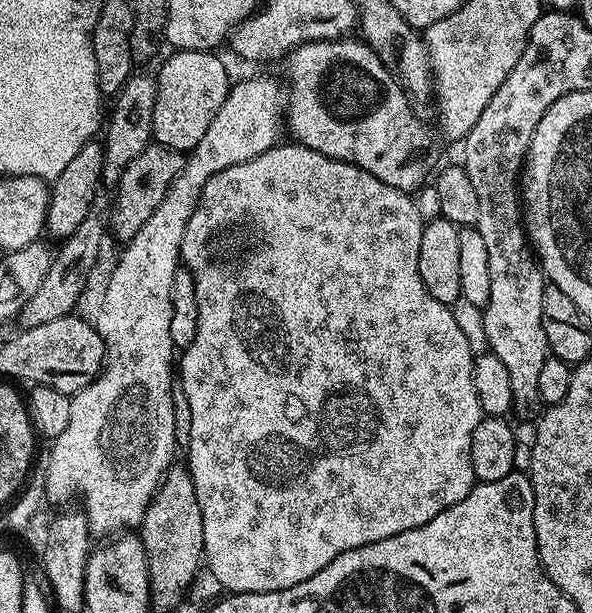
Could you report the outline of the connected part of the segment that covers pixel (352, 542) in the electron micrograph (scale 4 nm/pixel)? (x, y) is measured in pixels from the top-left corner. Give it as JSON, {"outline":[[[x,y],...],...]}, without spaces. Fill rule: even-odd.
{"outline":[[[284,141],[271,147],[266,153],[254,157],[250,161],[242,161],[242,165],[230,165],[230,169],[222,169],[206,181],[202,189],[202,197],[194,209],[194,217],[190,217],[190,225],[186,225],[186,233],[182,233],[180,258],[183,266],[194,277],[194,285],[198,293],[198,333],[190,345],[183,348],[178,359],[178,383],[186,393],[186,401],[190,401],[190,449],[186,452],[186,466],[192,474],[194,493],[198,493],[198,505],[202,508],[202,529],[204,530],[203,562],[214,577],[228,593],[258,593],[259,591],[281,591],[290,589],[326,569],[334,557],[346,553],[350,549],[358,549],[362,545],[370,545],[374,541],[386,541],[386,537],[394,537],[398,533],[406,533],[406,529],[418,529],[426,525],[426,521],[434,521],[438,513],[450,509],[450,505],[458,505],[472,492],[477,482],[476,474],[470,461],[470,441],[474,437],[474,429],[478,429],[482,418],[478,389],[474,389],[474,356],[466,336],[452,316],[452,308],[442,301],[434,301],[430,293],[426,293],[426,285],[422,285],[422,273],[418,273],[418,248],[422,245],[422,229],[426,220],[418,217],[416,200],[409,192],[394,189],[394,185],[386,185],[386,181],[378,181],[374,173],[366,173],[366,169],[356,167],[353,163],[343,163],[337,159],[326,157],[314,149],[305,147],[303,143]]]}

